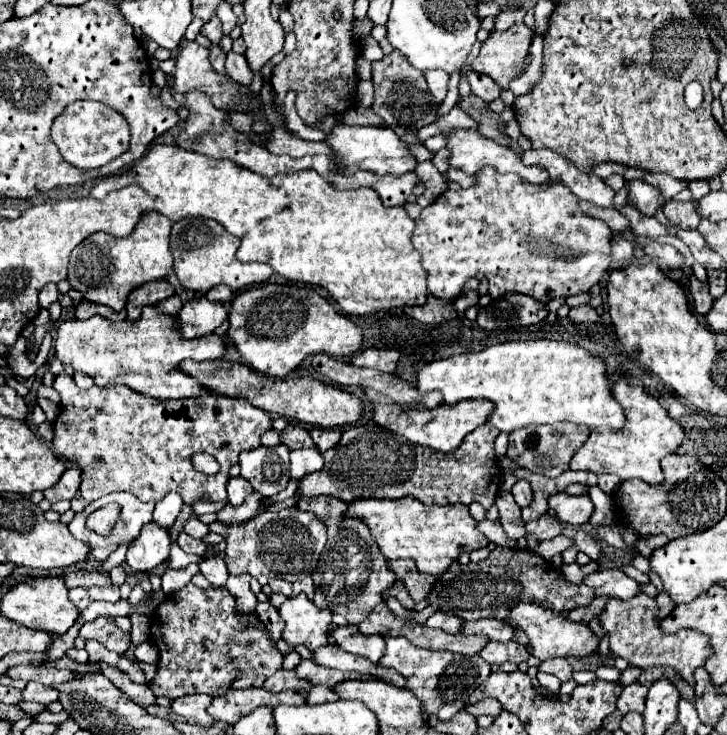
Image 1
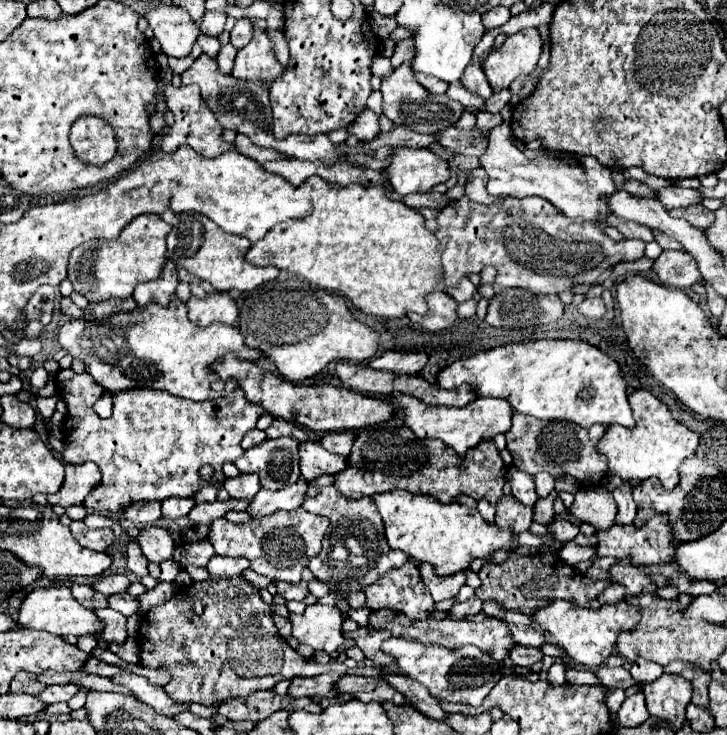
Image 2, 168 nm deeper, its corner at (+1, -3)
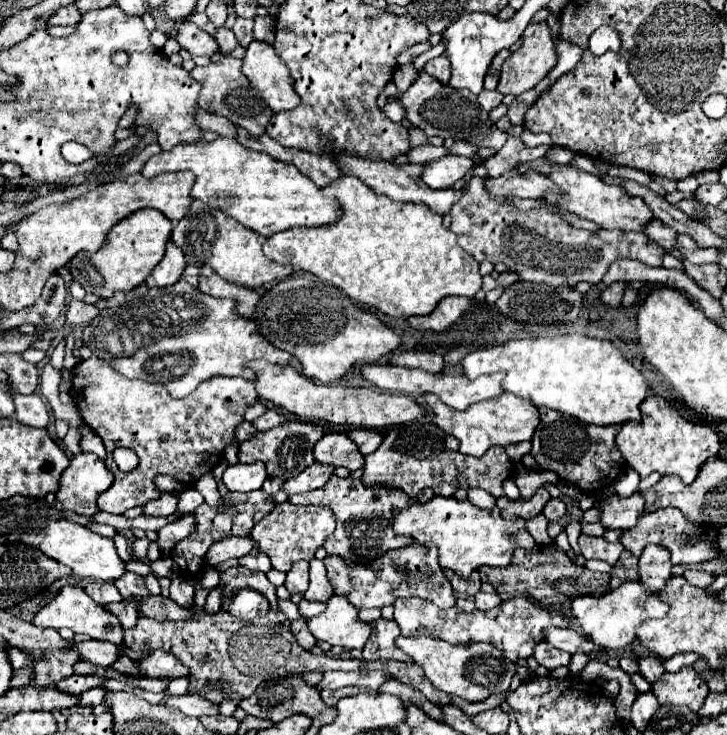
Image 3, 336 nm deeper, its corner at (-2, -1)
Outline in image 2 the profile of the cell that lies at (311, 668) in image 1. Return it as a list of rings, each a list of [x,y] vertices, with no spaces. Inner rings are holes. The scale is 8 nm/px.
[[[342,676],[338,680],[336,688],[338,688],[338,692],[350,692],[354,698],[360,698],[362,702],[378,700],[378,702],[392,702],[392,704],[410,704],[408,698],[404,698],[394,688],[390,688],[390,684],[380,678]]]

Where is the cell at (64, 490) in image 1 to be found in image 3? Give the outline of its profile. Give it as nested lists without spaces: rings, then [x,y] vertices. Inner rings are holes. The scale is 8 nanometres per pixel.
[[[77,454],[61,476],[61,488],[55,494],[65,510],[81,516],[97,512],[97,496],[113,482],[113,474],[95,454]]]

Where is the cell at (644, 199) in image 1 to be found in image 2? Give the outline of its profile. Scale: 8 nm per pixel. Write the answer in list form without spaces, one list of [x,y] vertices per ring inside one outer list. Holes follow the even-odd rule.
[[[670,184],[662,190],[658,190],[658,200],[664,204],[666,210],[678,208],[678,206],[692,206],[702,204],[702,194],[698,190],[686,190],[676,184]]]

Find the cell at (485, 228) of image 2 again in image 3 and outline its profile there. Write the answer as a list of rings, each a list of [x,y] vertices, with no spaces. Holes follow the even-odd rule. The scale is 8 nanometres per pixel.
[[[477,176],[469,182],[469,191],[463,194],[463,198],[449,212],[449,230],[457,234],[457,244],[477,262],[503,262],[507,266],[507,272],[517,274],[519,280],[549,284],[553,288],[573,288],[583,280],[589,284],[599,284],[611,262],[619,258],[633,258],[647,266],[661,266],[663,248],[643,232],[581,230],[565,222],[561,214],[547,208],[533,208],[529,212],[523,212],[507,200],[493,200],[493,196],[485,192],[484,181]]]

